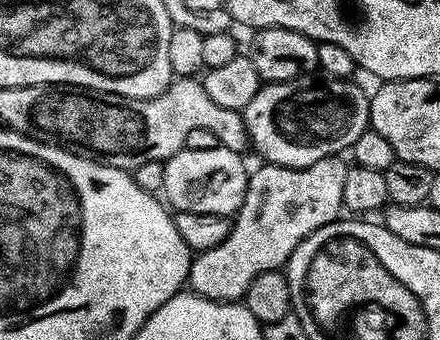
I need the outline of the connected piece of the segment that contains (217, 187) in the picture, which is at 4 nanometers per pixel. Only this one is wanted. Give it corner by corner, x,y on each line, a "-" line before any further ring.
217,145
208,151
181,149
164,162
164,183
161,192
166,193
165,200
179,213
192,211
230,217
238,212
246,194
248,168
246,169
242,160
243,154
228,151
223,145

